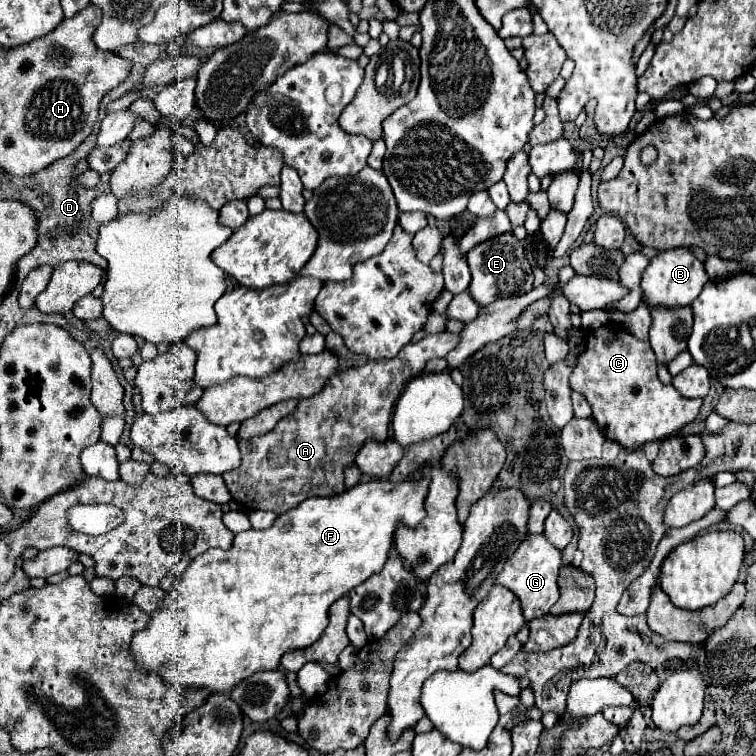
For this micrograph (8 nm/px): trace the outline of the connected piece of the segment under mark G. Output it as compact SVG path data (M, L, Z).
M531 535L527 537L517 553L513 553L507 561L503 571L497 577L497 583L507 587L515 593L515 597L521 601L521 613L525 621L533 621L545 613L557 603L559 599L559 585L557 585L557 573L561 569L561 551L555 549L543 535Z

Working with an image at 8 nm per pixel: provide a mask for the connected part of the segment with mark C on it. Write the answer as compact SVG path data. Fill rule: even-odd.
M615 325L599 327L587 335L587 351L579 357L579 363L571 373L571 387L575 391L579 391L593 407L593 419L595 419L599 431L607 439L617 441L621 447L625 447L629 451L639 449L641 445L645 445L649 441L661 441L661 439L677 433L681 427L685 427L687 423L691 423L697 417L697 413L703 405L701 399L679 397L679 393L673 385L663 385L657 377L657 361L655 361L655 353L653 353L651 345L645 341L639 341L631 333L627 333Z

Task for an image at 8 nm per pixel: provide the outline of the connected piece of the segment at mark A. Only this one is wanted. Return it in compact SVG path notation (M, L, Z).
M441 331L409 343L391 361L369 361L361 367L335 373L319 393L299 399L297 409L283 417L275 429L253 437L251 443L241 439L241 467L229 473L229 477L223 473L233 501L245 511L265 509L281 515L309 497L343 493L345 467L355 461L367 439L387 439L393 407L407 383L423 373L427 361L445 357L457 343L459 333Z

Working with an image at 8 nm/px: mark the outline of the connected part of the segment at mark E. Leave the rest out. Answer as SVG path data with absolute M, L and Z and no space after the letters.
M513 233L499 235L495 239L489 239L477 247L473 247L471 253L467 255L467 263L469 263L471 275L473 275L473 281L469 285L469 293L473 295L473 299L481 307L485 307L497 299L513 297L513 295L519 295L519 293L533 289L531 263L525 257L523 243Z

